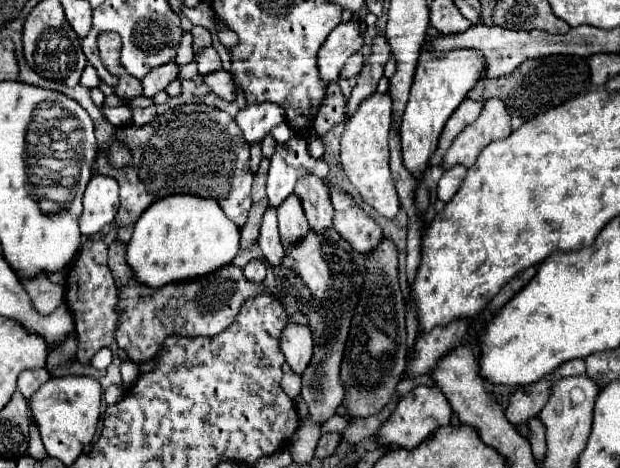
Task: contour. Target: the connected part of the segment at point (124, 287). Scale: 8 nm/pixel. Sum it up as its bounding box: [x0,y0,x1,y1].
[108,242,264,364]

